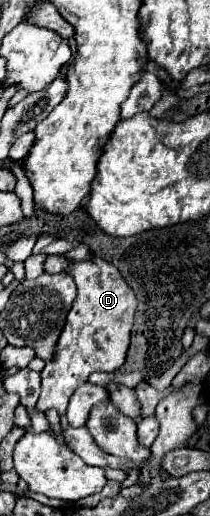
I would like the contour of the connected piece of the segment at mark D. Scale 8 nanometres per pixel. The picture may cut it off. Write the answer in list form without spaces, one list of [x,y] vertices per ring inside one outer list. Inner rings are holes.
[[[89,258],[71,262],[65,272],[73,276],[77,284],[77,298],[69,312],[67,324],[61,332],[57,354],[45,364],[41,372],[41,400],[37,402],[41,412],[55,408],[61,416],[67,410],[71,394],[87,382],[93,372],[115,372],[121,368],[130,346],[131,329],[134,322],[137,298],[121,278],[119,270],[105,260]]]

